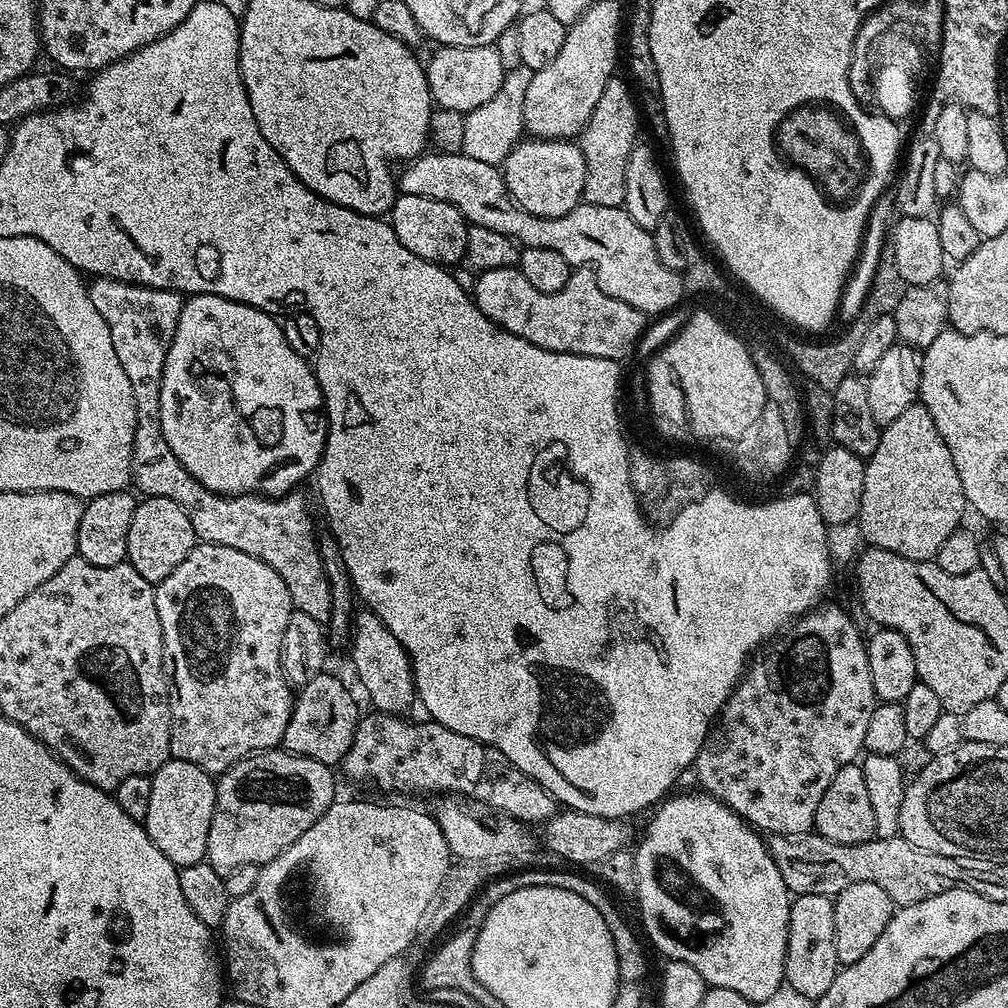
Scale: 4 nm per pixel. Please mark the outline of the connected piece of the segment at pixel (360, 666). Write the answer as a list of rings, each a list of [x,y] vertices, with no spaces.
[[[360,611],[355,613],[350,633],[350,653],[352,652],[352,664],[356,667],[356,676],[360,679],[361,686],[368,691],[368,696],[372,699],[371,707],[375,711],[407,713],[407,708],[412,703],[415,705],[418,700],[408,651],[400,645],[398,638],[394,638],[394,634],[390,634],[390,630],[386,630],[378,614]]]

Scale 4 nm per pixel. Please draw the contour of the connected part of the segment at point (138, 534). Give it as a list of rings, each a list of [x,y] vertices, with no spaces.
[[[144,496],[137,503],[134,519],[130,522],[127,563],[132,564],[134,570],[138,570],[138,574],[142,574],[142,578],[146,578],[155,586],[172,573],[174,566],[178,566],[178,562],[182,562],[182,558],[186,558],[186,554],[190,554],[190,550],[195,548],[197,543],[194,526],[190,526],[190,518],[186,518],[186,510],[182,510],[182,506],[178,506],[178,502],[170,502],[170,498]]]

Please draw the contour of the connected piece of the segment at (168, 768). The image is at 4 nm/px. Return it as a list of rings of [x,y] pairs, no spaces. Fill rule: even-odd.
[[[170,758],[152,773],[150,810],[143,820],[148,837],[170,858],[170,862],[182,869],[201,863],[208,855],[210,818],[214,818],[216,780],[202,771],[194,762]]]

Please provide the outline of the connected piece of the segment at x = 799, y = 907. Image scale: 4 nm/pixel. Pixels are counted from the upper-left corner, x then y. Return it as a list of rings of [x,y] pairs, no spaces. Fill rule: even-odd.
[[[806,894],[793,899],[784,959],[787,984],[816,1001],[834,982],[838,971],[838,954],[834,950],[834,900],[822,894]]]

